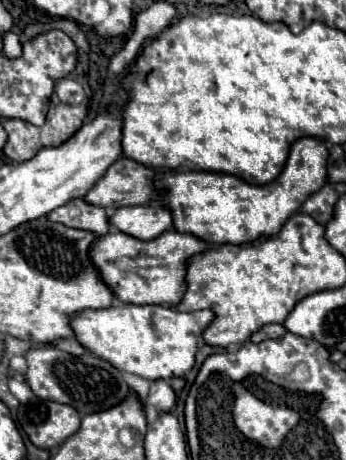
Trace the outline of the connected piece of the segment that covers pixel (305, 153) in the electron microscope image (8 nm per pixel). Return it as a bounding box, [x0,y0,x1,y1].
[157,138,327,244]

